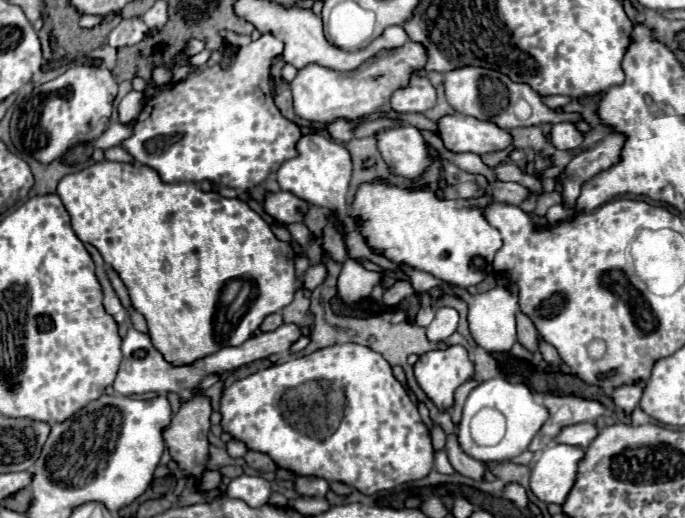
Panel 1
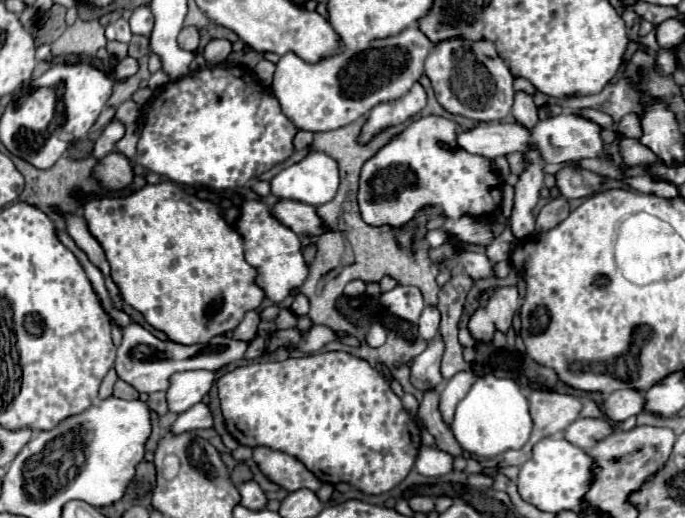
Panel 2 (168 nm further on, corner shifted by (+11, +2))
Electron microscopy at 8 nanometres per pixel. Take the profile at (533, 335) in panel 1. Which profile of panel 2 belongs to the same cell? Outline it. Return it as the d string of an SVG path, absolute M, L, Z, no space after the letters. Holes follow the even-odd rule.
M503 286L503 288L491 290L485 308L491 314L491 318L495 322L495 328L501 330L501 332L507 332L509 326L511 326L513 314L519 308L517 286Z

